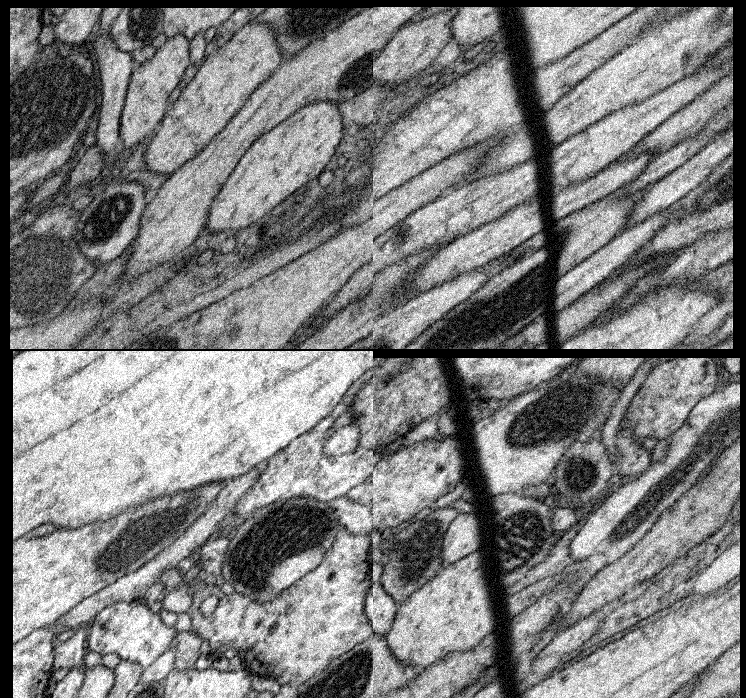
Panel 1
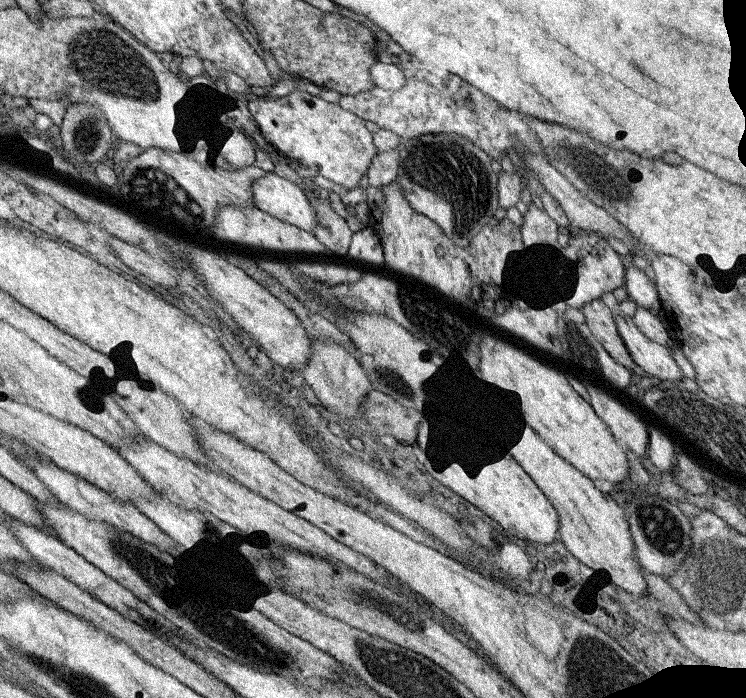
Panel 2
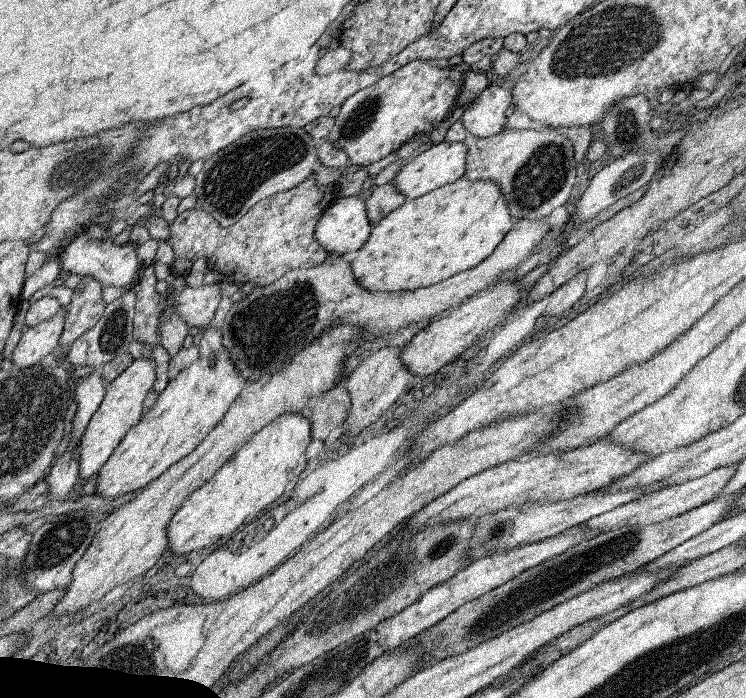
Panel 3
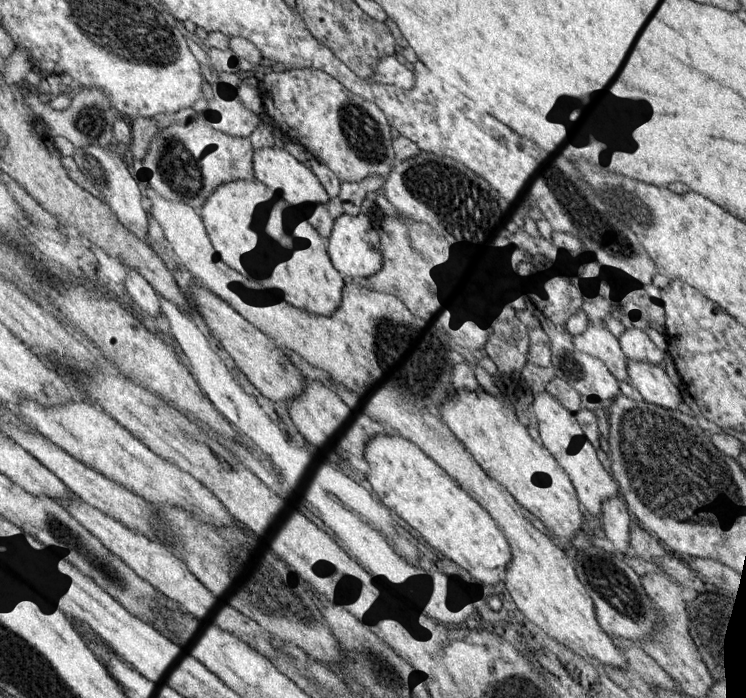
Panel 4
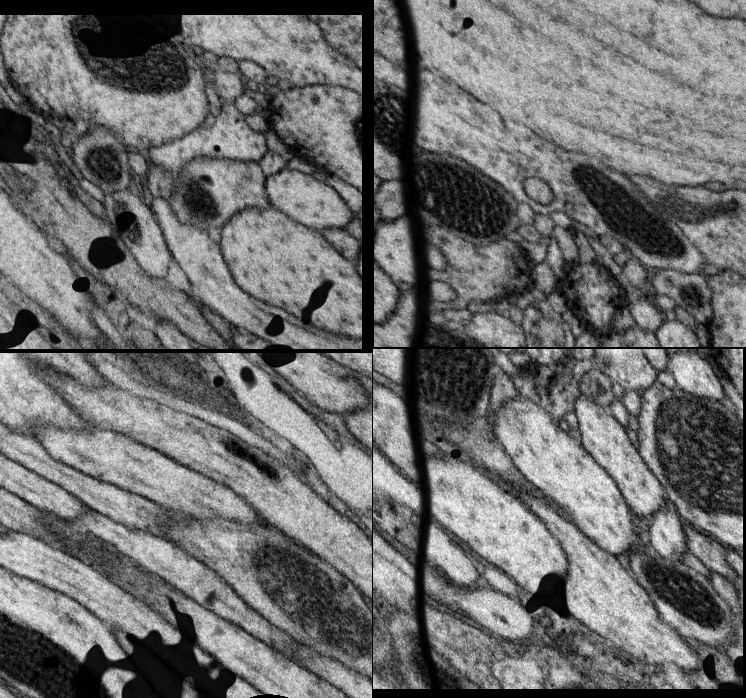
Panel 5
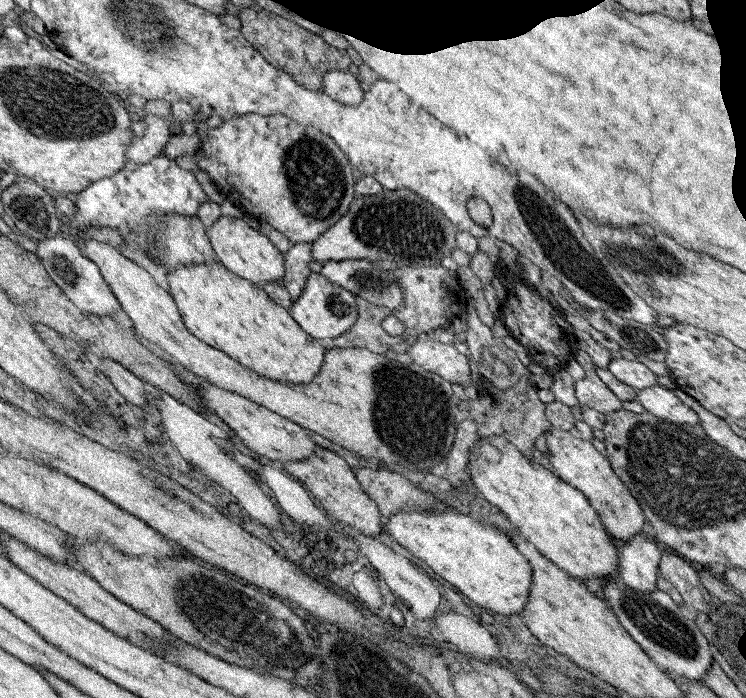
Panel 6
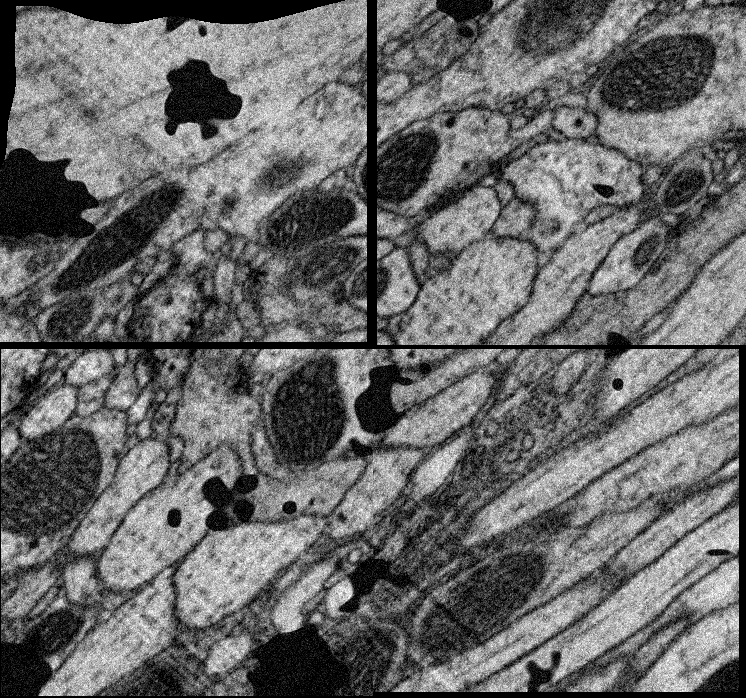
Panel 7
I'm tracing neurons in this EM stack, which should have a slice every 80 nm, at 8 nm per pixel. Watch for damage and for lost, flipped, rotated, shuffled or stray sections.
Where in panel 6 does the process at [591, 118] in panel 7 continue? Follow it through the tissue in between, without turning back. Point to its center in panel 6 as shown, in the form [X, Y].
[146, 149]

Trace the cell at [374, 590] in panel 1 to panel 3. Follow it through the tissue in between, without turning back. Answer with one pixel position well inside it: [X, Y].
[342, 228]

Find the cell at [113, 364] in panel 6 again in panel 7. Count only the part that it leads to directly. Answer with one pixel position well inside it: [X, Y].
[569, 370]

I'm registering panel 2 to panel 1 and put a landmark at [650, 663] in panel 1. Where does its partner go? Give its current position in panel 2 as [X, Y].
[44, 277]

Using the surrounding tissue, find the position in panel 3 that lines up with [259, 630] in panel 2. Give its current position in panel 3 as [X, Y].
[458, 621]

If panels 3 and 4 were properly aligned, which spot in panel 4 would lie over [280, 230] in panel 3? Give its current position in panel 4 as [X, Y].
[414, 260]

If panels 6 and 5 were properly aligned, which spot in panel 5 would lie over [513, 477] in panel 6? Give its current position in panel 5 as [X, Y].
[547, 453]

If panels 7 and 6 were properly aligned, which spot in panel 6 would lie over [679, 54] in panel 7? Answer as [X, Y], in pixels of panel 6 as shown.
[29, 84]

